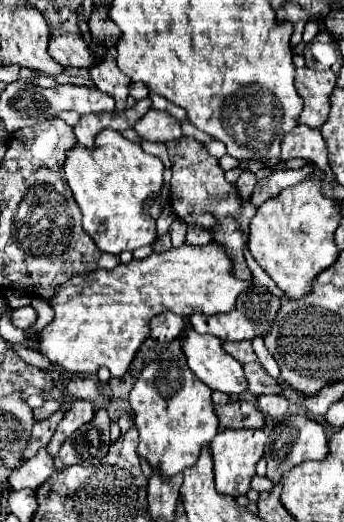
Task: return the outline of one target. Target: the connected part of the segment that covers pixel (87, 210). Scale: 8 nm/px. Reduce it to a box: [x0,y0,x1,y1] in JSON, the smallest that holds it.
[64,129,164,255]

